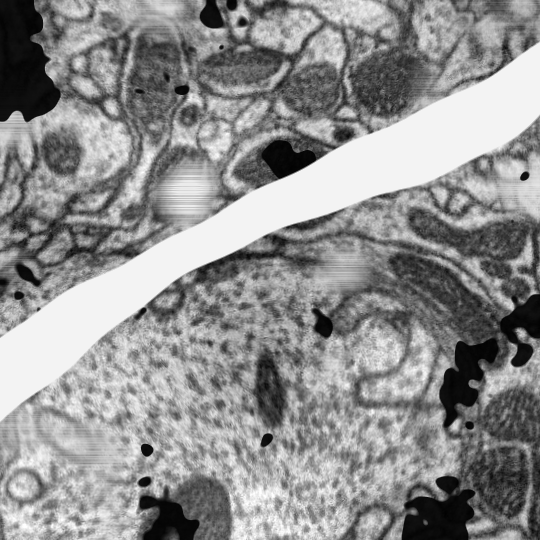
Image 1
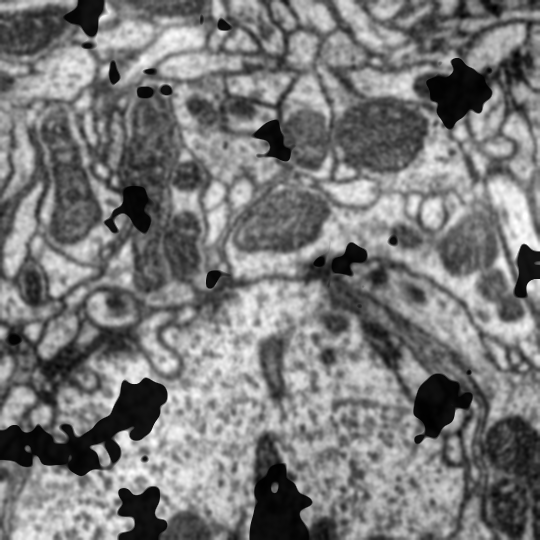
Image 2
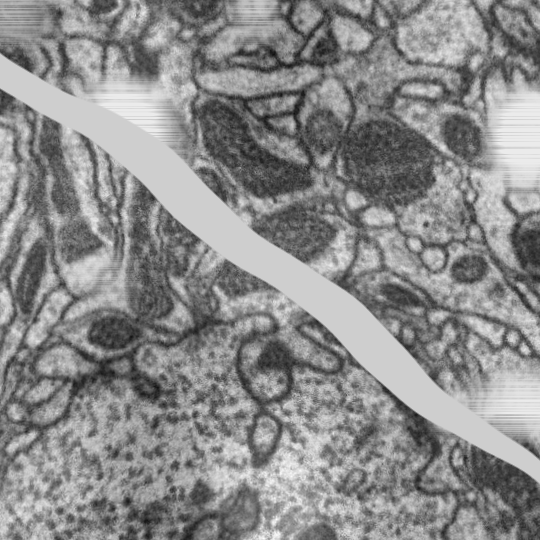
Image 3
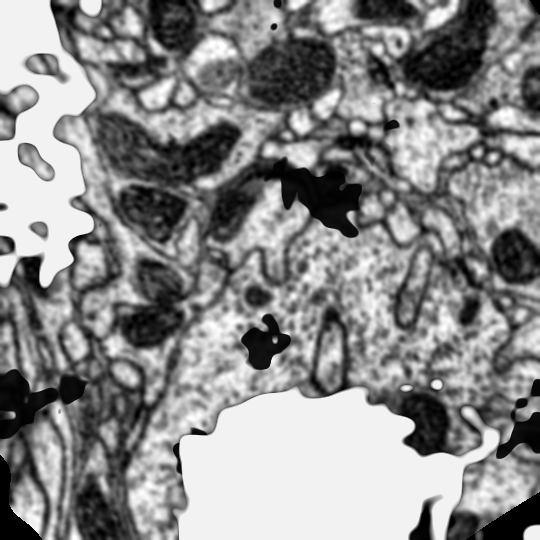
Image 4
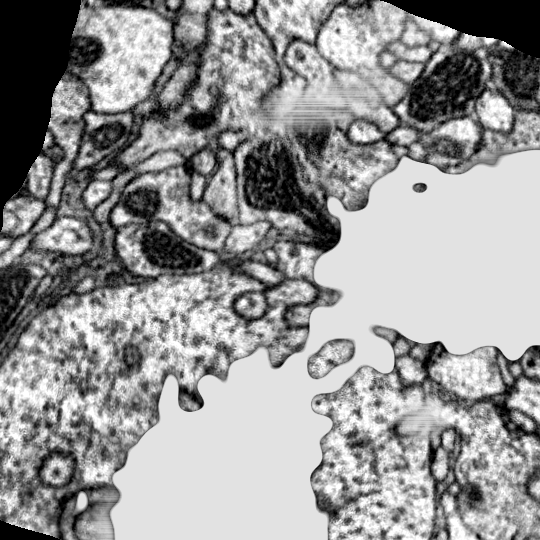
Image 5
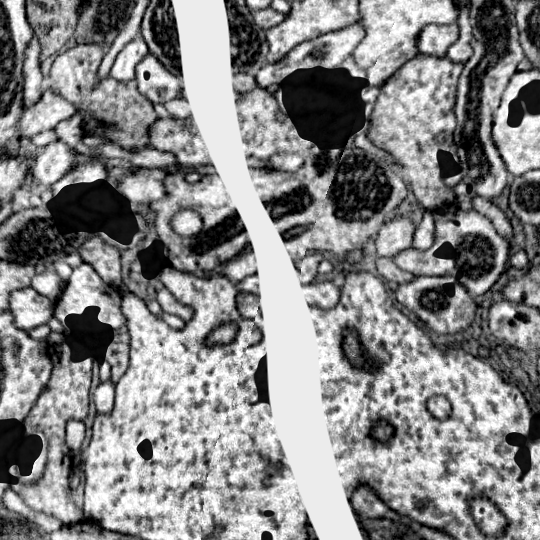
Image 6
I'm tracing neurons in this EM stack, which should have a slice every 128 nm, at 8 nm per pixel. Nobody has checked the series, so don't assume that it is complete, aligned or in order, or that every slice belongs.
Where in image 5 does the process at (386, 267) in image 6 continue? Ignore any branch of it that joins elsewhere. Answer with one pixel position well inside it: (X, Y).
(243, 239)

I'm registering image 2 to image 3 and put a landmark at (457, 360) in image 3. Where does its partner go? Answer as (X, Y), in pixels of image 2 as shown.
(455, 367)

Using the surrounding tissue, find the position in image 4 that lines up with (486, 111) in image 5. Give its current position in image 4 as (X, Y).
(222, 7)

